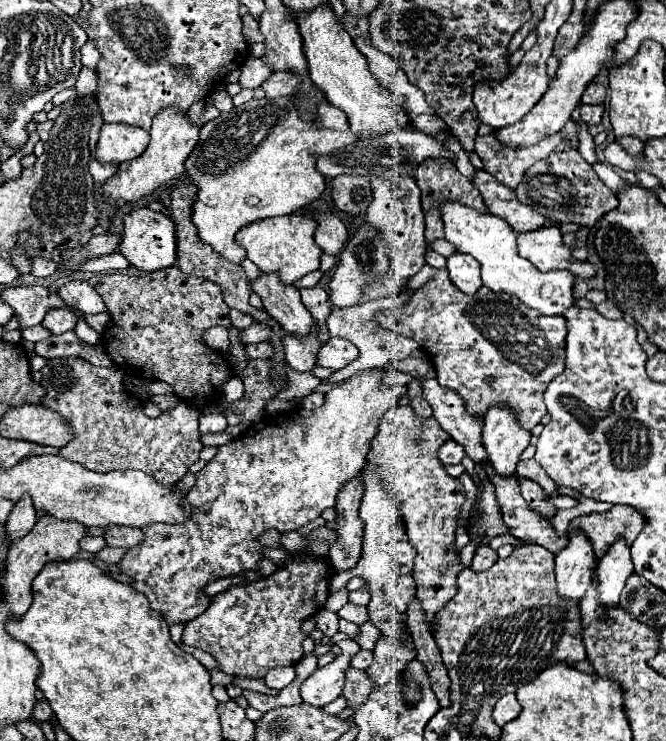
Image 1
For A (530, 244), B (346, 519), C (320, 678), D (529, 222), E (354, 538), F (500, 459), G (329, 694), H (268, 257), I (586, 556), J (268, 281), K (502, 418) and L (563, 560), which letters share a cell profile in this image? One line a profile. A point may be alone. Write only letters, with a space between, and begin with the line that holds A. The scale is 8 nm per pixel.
A
B E
C G
D
F K
H
I L
J

